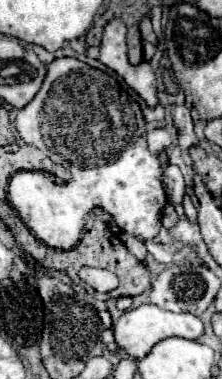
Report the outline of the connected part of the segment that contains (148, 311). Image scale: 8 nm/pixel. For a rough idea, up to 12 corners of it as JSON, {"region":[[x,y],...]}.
{"region":[[152,303],[124,311],[114,337],[132,359],[168,337],[198,339],[204,323],[192,313]]}

